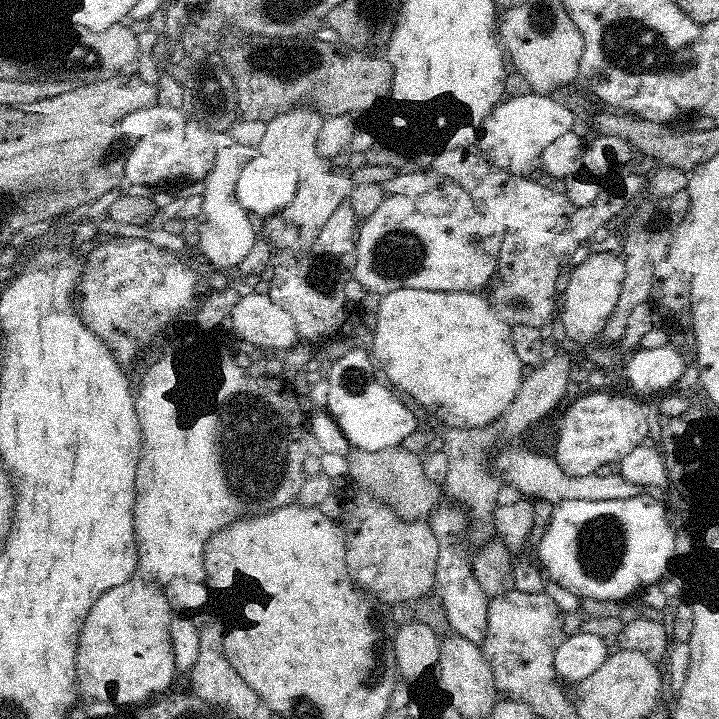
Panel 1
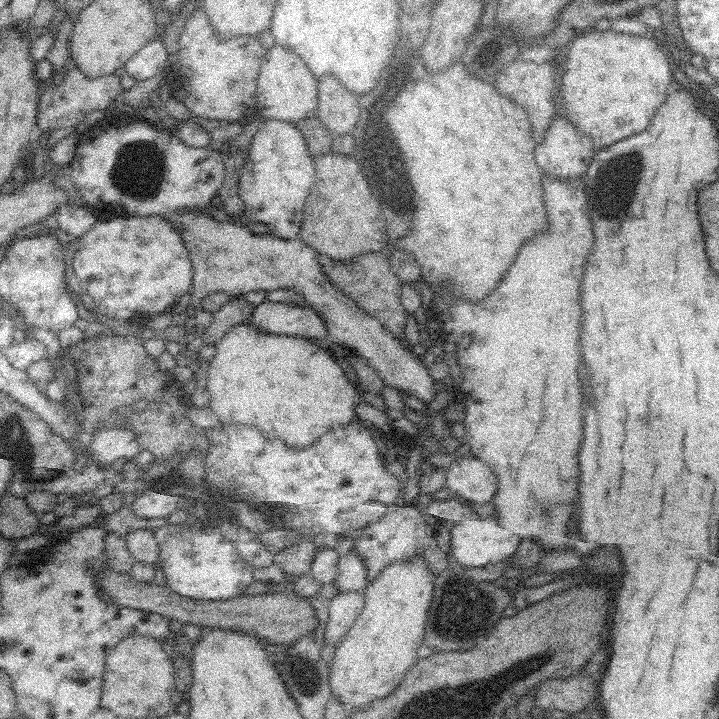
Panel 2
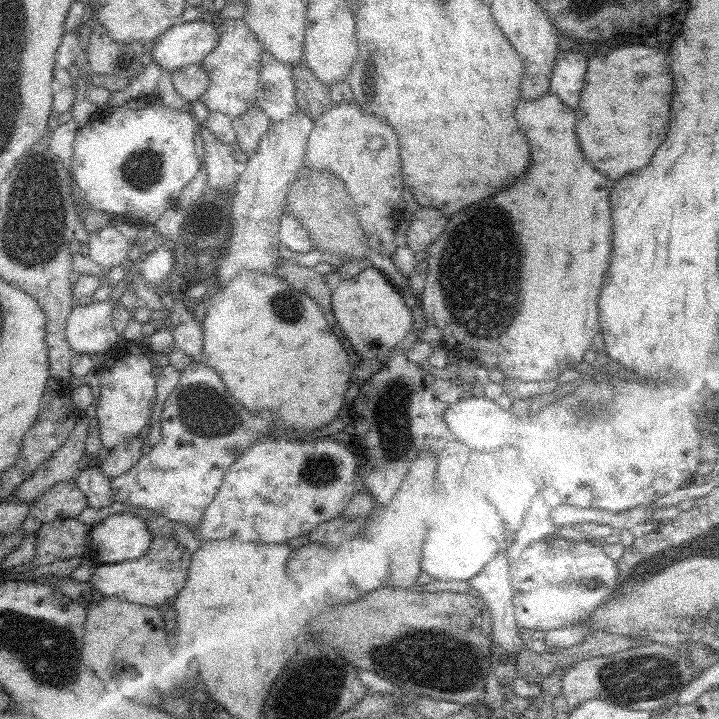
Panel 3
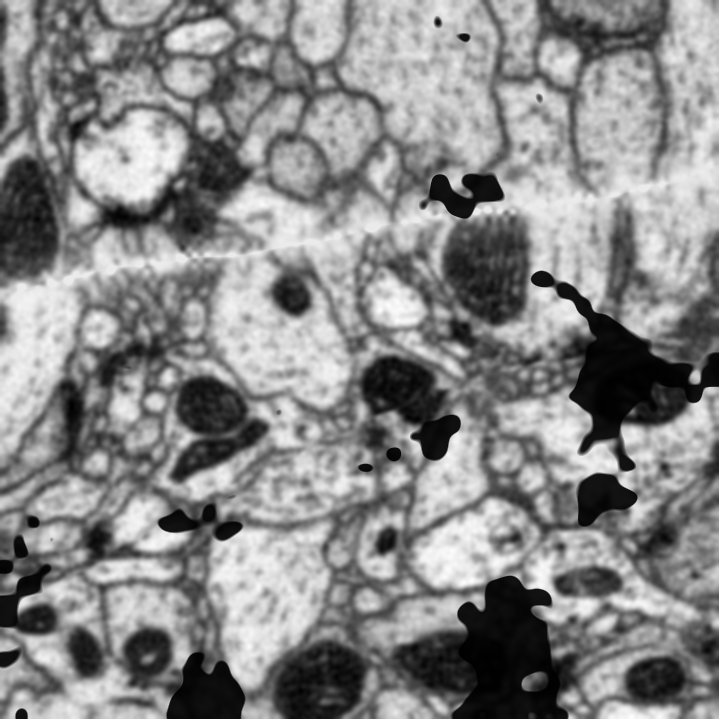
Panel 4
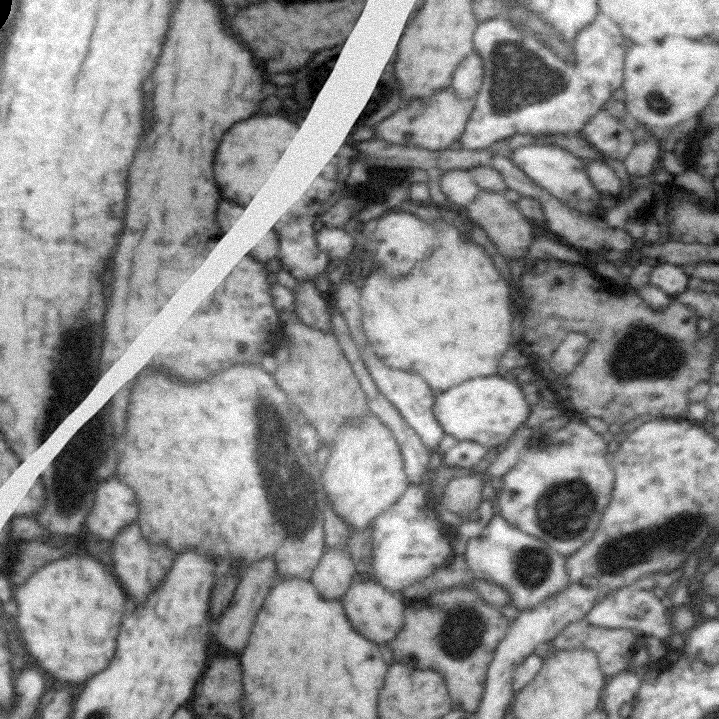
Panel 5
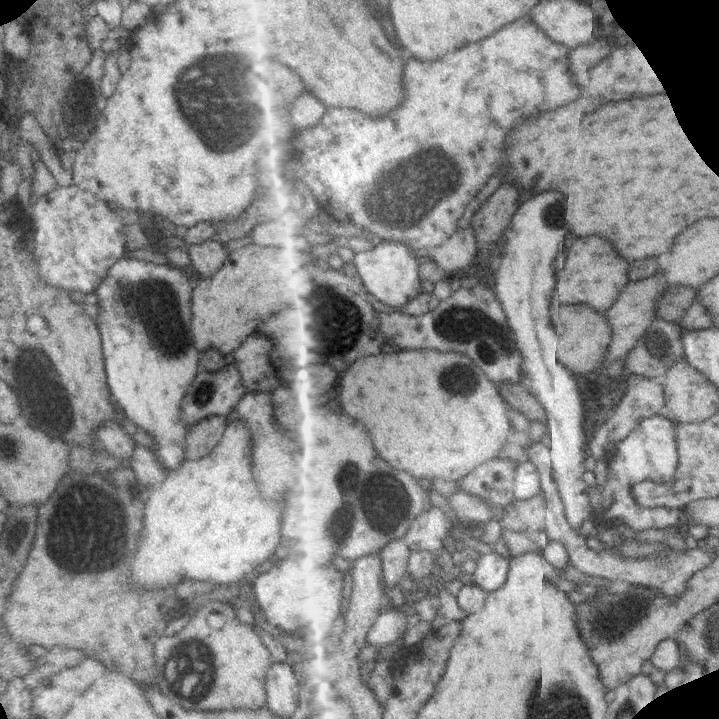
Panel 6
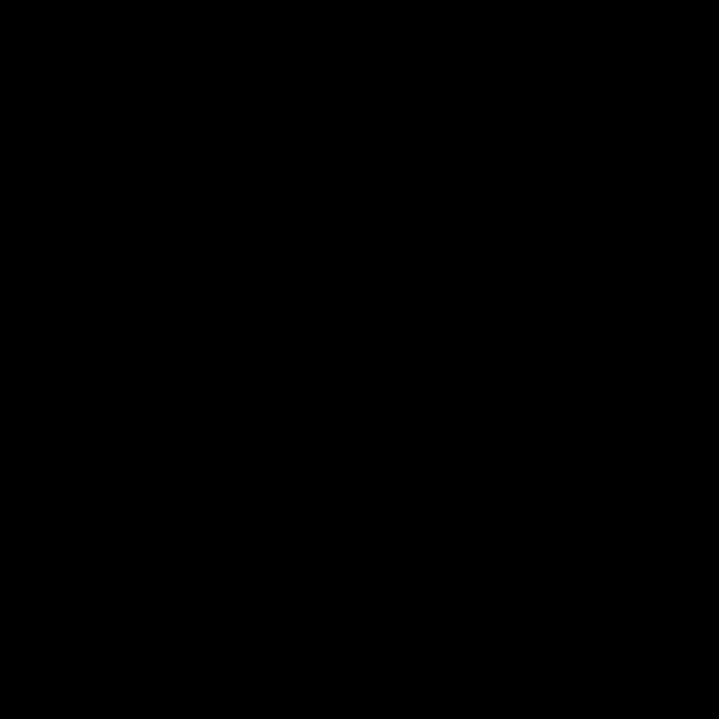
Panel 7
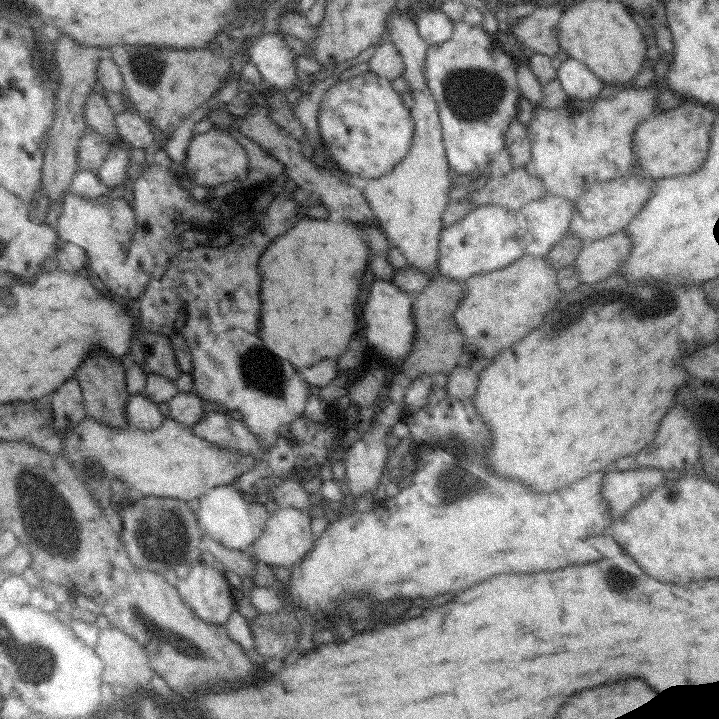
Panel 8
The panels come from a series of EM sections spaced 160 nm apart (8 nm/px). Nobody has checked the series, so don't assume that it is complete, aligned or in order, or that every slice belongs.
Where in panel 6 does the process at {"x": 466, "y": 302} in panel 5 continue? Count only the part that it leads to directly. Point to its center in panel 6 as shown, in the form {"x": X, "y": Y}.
{"x": 433, "y": 415}

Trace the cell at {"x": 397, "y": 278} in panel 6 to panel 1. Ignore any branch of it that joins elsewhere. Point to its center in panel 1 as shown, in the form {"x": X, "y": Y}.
{"x": 371, "y": 418}

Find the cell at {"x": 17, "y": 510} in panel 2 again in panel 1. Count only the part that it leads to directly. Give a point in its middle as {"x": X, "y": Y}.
{"x": 684, "y": 151}

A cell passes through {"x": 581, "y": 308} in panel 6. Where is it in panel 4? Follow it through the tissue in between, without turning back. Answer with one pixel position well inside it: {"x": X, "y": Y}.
{"x": 297, "y": 167}

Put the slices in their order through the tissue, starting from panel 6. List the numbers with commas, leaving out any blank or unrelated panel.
6, 4, 3, 1, 8, 2, 5

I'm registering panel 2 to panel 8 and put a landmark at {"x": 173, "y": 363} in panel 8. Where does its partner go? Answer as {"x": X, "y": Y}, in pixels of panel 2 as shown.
{"x": 313, "y": 552}

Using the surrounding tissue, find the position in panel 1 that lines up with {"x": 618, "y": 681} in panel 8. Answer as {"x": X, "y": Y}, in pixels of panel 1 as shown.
{"x": 16, "y": 533}

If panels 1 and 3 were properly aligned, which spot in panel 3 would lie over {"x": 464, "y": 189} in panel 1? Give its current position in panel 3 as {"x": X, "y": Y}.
{"x": 218, "y": 520}

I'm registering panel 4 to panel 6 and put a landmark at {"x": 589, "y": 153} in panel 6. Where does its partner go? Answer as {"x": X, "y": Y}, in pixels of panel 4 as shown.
{"x": 453, "y": 62}

